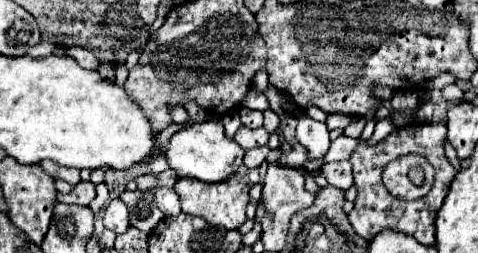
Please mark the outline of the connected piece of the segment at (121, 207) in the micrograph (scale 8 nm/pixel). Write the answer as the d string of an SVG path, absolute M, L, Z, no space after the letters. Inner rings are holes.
M119 198L111 200L111 204L105 208L103 222L105 222L105 228L113 230L115 234L123 234L129 228L129 212L127 212L127 206Z

